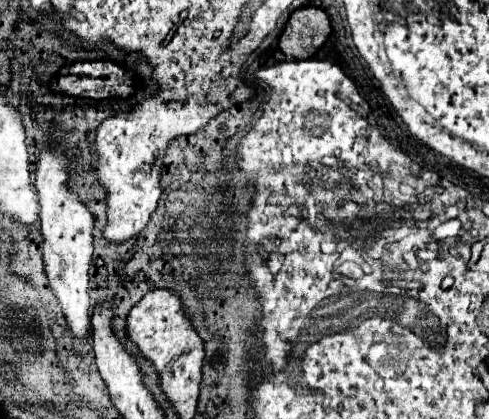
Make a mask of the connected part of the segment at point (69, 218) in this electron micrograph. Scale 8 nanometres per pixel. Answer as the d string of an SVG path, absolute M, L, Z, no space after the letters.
M62 148L44 150L40 154L38 170L36 170L36 190L40 202L40 232L42 232L42 260L44 272L48 276L48 284L58 298L68 332L74 340L86 344L92 336L90 314L88 314L88 284L90 284L90 264L92 264L92 226L94 218L80 202L78 194L66 188L68 172L66 172L66 156Z

